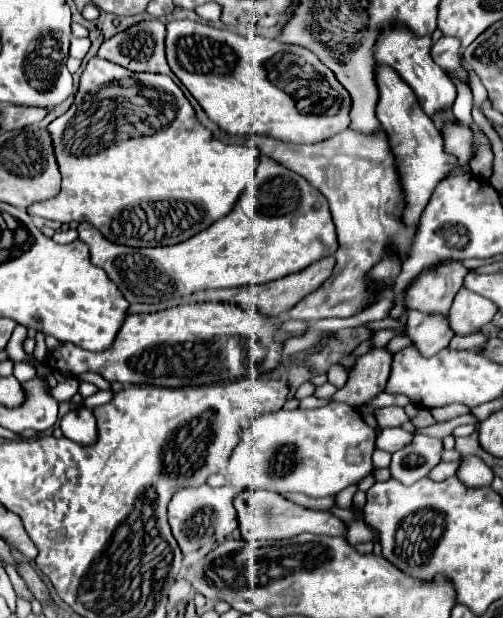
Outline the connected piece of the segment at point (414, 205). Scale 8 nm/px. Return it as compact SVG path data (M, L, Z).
M379 63L375 67L375 75L377 75L377 89L379 89L379 101L377 101L375 115L381 123L381 127L385 129L385 133L389 135L391 149L393 149L395 157L399 159L401 185L405 189L405 199L407 199L407 209L403 211L403 221L407 225L417 225L419 217L425 209L425 203L429 201L437 183L441 179L445 179L445 175L449 171L459 169L459 165L457 165L457 159L453 159L451 155L445 155L441 133L433 125L431 117L425 115L413 89L399 77L399 73L393 67Z

